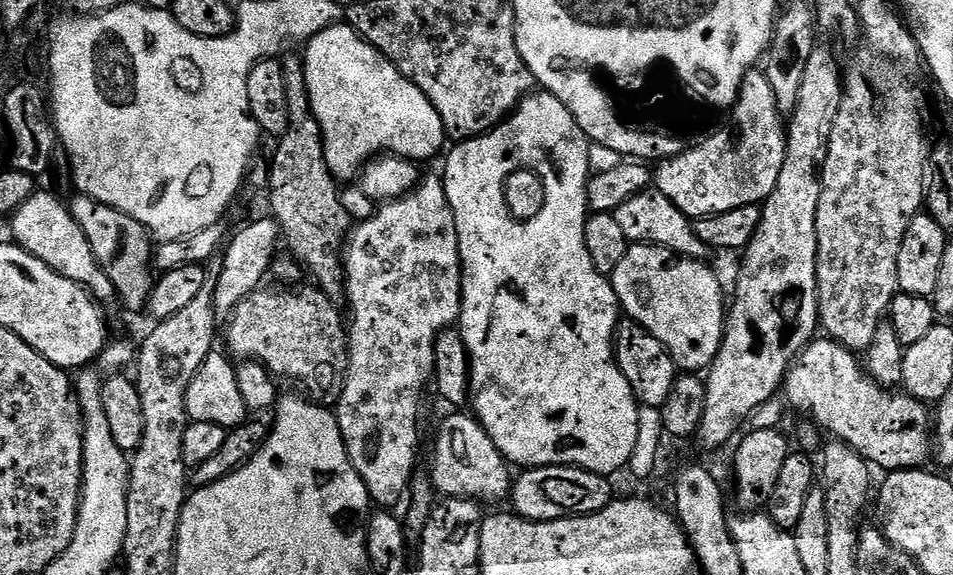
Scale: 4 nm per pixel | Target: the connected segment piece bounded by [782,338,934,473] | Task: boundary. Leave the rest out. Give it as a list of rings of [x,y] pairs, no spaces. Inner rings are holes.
[[[813,339],[812,343],[796,357],[782,385],[782,396],[792,408],[808,408],[807,415],[820,425],[825,433],[849,444],[869,465],[884,468],[885,473],[916,470],[930,460],[934,448],[934,420],[929,405],[915,400],[900,390],[889,390],[876,383],[858,361],[857,353],[844,348],[836,340]]]

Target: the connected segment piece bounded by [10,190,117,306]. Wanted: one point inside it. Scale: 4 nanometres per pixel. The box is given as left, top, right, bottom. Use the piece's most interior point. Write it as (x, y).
(43, 226)

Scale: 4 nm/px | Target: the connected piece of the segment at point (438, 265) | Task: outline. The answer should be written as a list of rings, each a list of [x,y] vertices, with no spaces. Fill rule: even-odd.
[[[425,175],[412,192],[402,198],[381,203],[372,215],[359,221],[348,234],[342,249],[344,258],[344,291],[346,293],[346,316],[348,329],[348,375],[340,399],[334,405],[336,421],[342,430],[344,445],[354,470],[362,478],[368,491],[369,501],[384,510],[392,510],[396,503],[405,499],[416,468],[416,447],[420,444],[420,407],[424,404],[424,391],[429,391],[436,371],[434,370],[434,342],[443,328],[453,327],[460,319],[460,243],[454,214],[446,198],[443,179],[439,175]]]

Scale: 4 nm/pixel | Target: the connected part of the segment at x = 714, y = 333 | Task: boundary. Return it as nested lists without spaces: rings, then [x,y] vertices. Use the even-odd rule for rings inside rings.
[[[632,244],[626,258],[618,262],[618,270],[614,270],[610,277],[621,309],[650,334],[654,334],[654,338],[658,338],[658,342],[662,342],[662,346],[674,358],[677,369],[688,374],[711,368],[720,343],[724,341],[726,296],[724,300],[724,288],[719,278],[706,265],[704,260],[677,256],[670,249],[658,248],[655,244]]]

